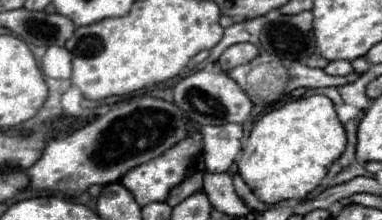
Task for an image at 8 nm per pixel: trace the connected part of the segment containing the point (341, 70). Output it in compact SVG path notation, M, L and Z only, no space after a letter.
M337 60L337 62L329 62L325 72L331 74L331 76L347 76L347 74L353 72L353 66L347 60Z

